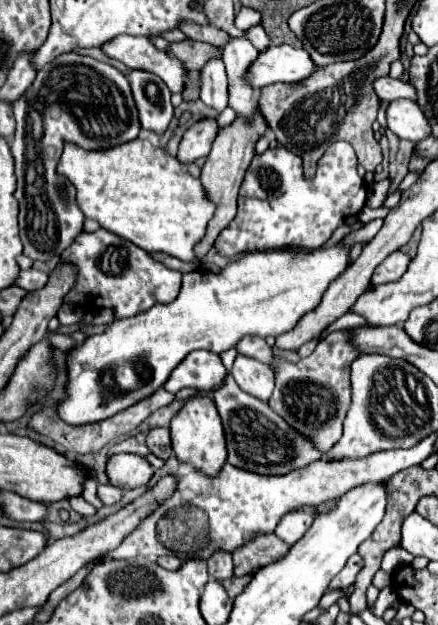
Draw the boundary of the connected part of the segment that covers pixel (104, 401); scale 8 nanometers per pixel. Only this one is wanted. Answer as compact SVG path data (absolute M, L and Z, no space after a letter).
M335 244L335 246L327 246L327 248L319 248L319 250L307 250L303 252L301 248L287 248L287 250L275 250L275 252L249 252L249 254L243 254L243 256L237 256L233 258L221 272L213 274L213 272L205 272L205 270L195 270L195 272L187 272L183 274L183 286L181 286L181 292L177 296L177 300L173 300L171 304L155 304L155 308L149 308L147 312L141 312L139 316L133 316L133 318L121 318L121 320L115 320L109 324L109 328L103 332L103 334L95 334L95 336L89 336L81 346L73 348L69 358L67 358L67 366L69 366L69 384L67 384L67 398L61 402L59 406L59 416L61 420L65 420L67 424L73 424L73 426L79 426L79 424L91 424L91 422L99 422L99 420L105 420L109 416L113 416L115 412L121 412L123 408L129 408L133 404L137 404L139 400L151 396L155 390L159 390L165 380L169 378L169 374L173 372L173 368L193 350L209 350L209 352L215 352L215 354L221 354L229 348L233 348L243 336L261 336L261 338L267 338L267 336L279 336L279 334L285 334L289 330L293 330L299 322L299 318L303 318L307 312L315 310L327 290L327 286L343 274L343 270L347 270L347 266L351 264L351 256L349 256L351 248L349 246L343 246L343 244Z

